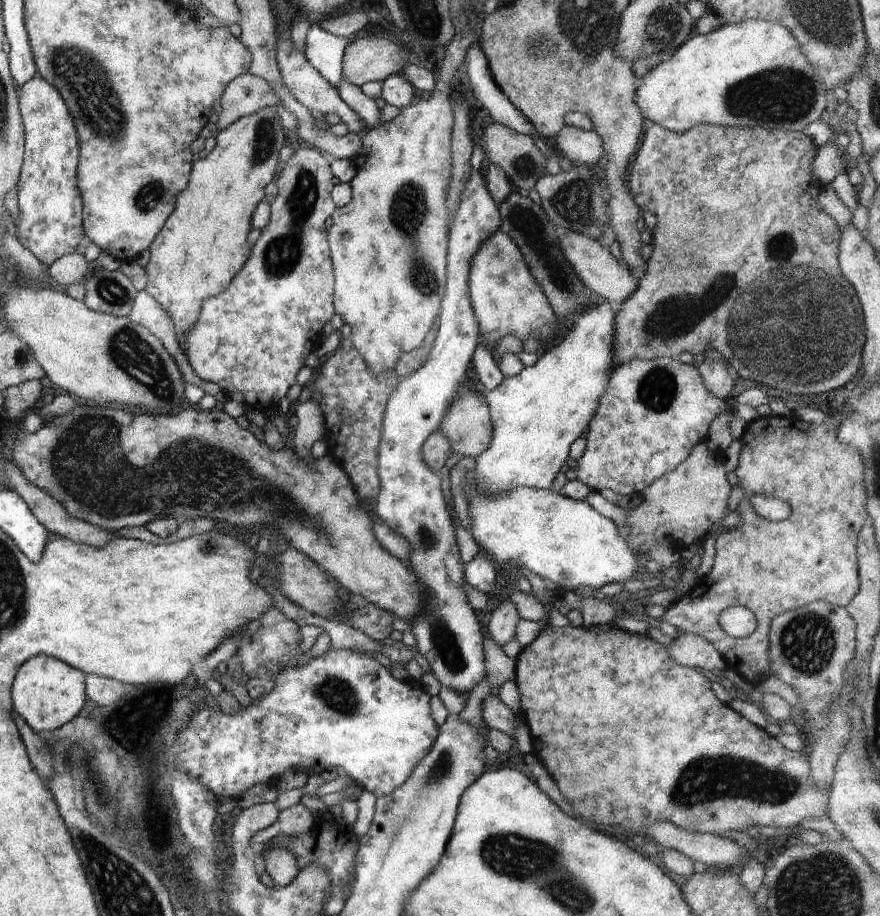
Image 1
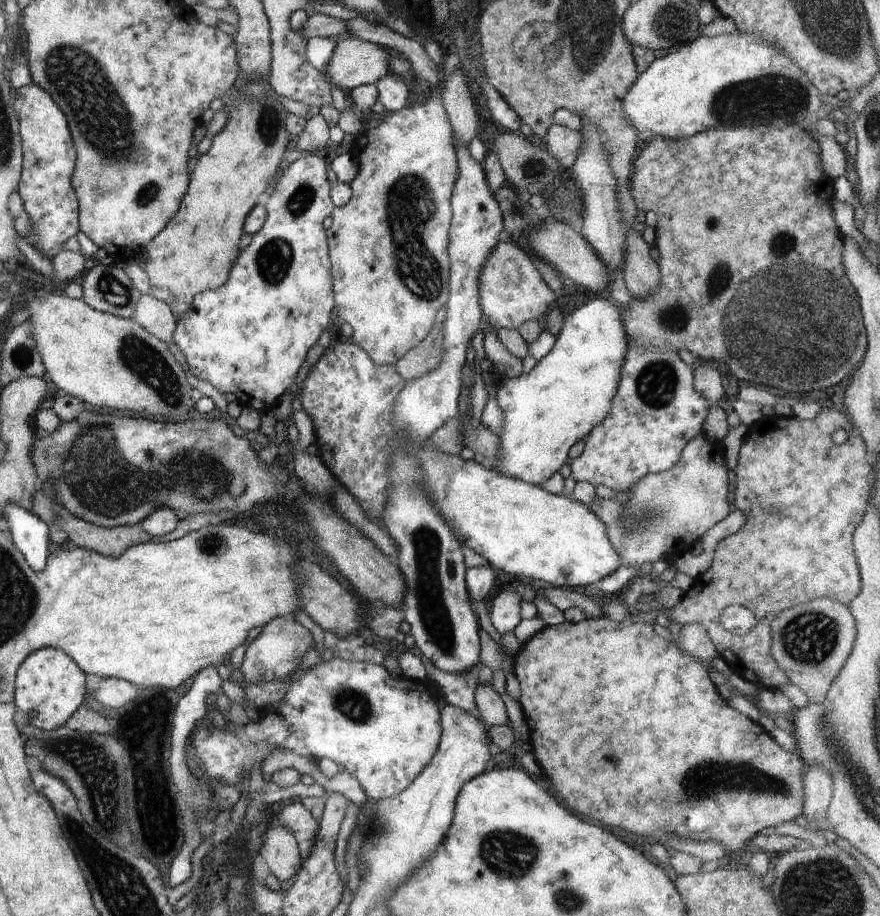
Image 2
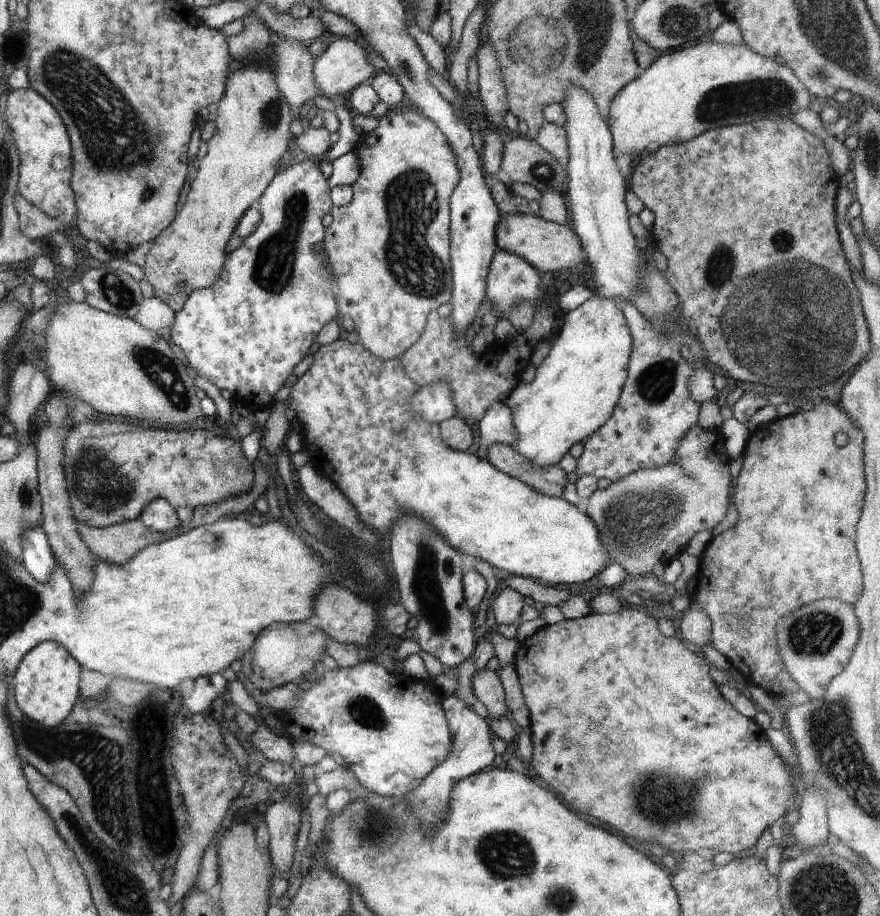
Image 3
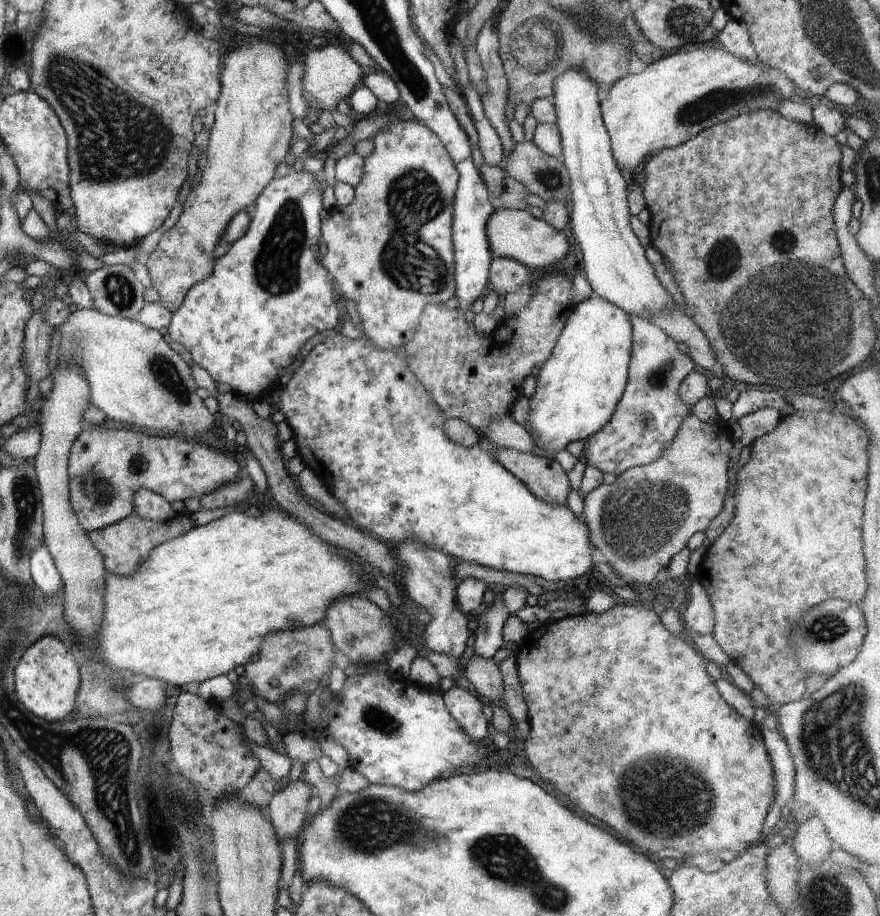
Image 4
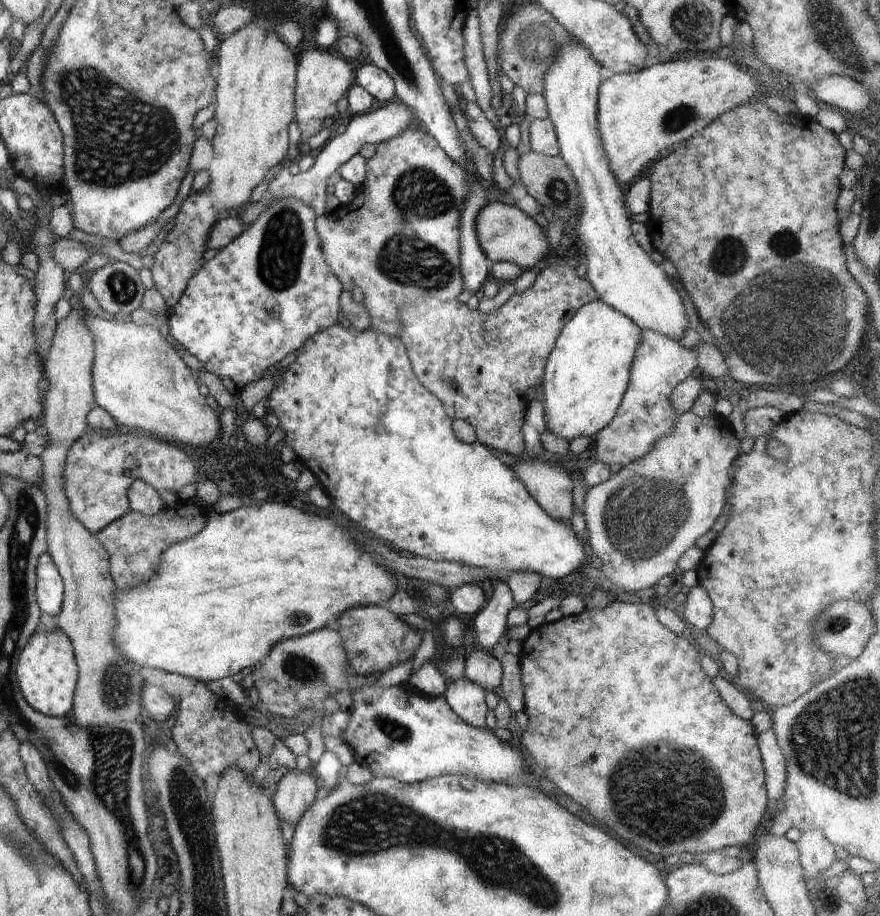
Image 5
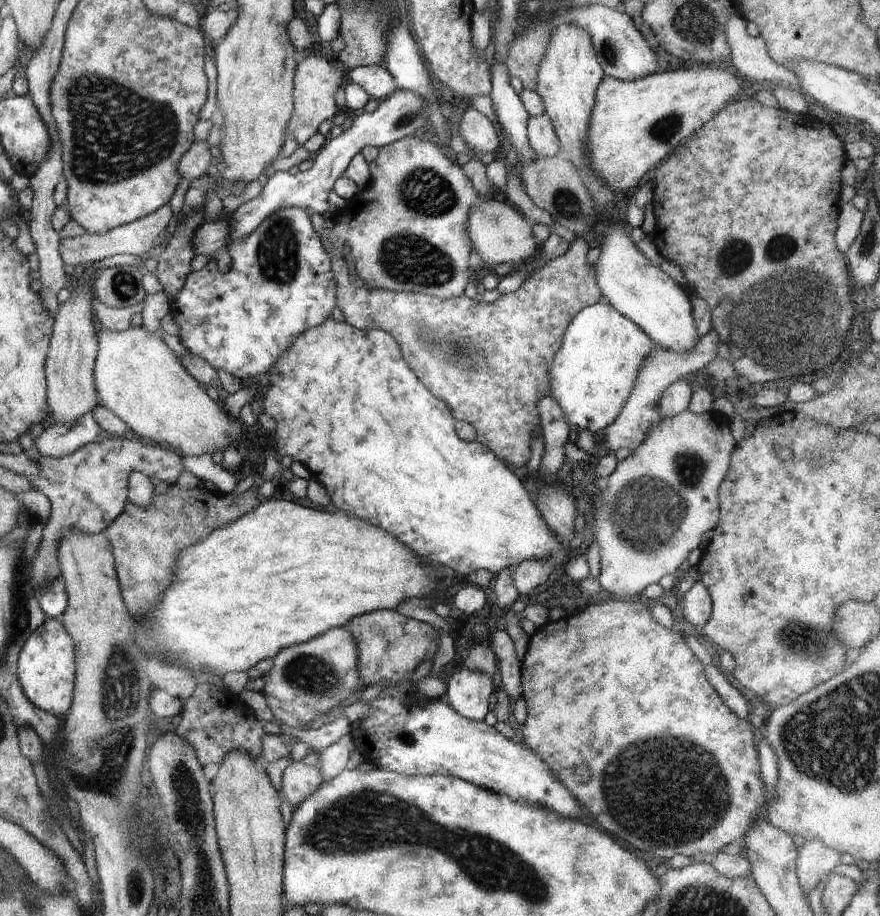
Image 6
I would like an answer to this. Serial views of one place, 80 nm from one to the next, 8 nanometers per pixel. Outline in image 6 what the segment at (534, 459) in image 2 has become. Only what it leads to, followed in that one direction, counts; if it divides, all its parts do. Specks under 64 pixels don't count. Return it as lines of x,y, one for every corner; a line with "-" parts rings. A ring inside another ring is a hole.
606,300
579,310
564,333
549,374
551,396
567,418
569,428
579,428
579,432
582,429
591,430
597,434
612,424
632,392
645,357
655,350
655,346
653,340
635,322

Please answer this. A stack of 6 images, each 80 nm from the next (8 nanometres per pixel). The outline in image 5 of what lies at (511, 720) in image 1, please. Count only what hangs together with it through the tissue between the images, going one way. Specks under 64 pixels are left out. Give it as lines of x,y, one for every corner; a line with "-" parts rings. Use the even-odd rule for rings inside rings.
486,649
472,651
464,661
464,676
483,686
487,692
499,693
503,670
500,661

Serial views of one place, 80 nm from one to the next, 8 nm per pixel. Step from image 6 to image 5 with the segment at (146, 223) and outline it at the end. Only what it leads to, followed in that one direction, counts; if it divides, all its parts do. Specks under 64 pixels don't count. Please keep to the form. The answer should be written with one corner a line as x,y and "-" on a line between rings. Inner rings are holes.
172,203
159,214
157,219
154,219
154,222
142,228
128,231
117,240
117,243
120,244
120,248
124,252
133,252
134,254
142,252
144,248
148,248
152,244
160,230
168,223
168,220
175,218
176,212
178,212
178,206
174,206
174,203
-
60,237
53,246
53,259
57,265
71,273
77,272
78,268
90,260
92,254
98,253
96,249
74,239

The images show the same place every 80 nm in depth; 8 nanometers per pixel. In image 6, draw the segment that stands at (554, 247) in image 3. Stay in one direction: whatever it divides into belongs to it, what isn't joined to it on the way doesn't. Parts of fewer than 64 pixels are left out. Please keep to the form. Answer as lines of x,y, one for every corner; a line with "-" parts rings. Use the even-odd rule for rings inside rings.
486,199
479,206
472,208
467,220
467,233
473,249
480,255
486,266
508,263
516,266
517,262
537,256
540,249
531,232
532,223
518,210
500,200

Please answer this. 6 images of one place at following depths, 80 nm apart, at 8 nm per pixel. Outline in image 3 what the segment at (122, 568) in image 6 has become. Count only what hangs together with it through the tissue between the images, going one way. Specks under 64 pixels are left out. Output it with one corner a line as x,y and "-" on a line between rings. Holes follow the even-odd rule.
140,518
130,522
122,522
114,526
96,528
86,526
84,522
76,519
76,528
84,546
104,562
123,566
142,548
150,544
159,544
184,532
182,528
174,528
170,532
152,532
148,530

